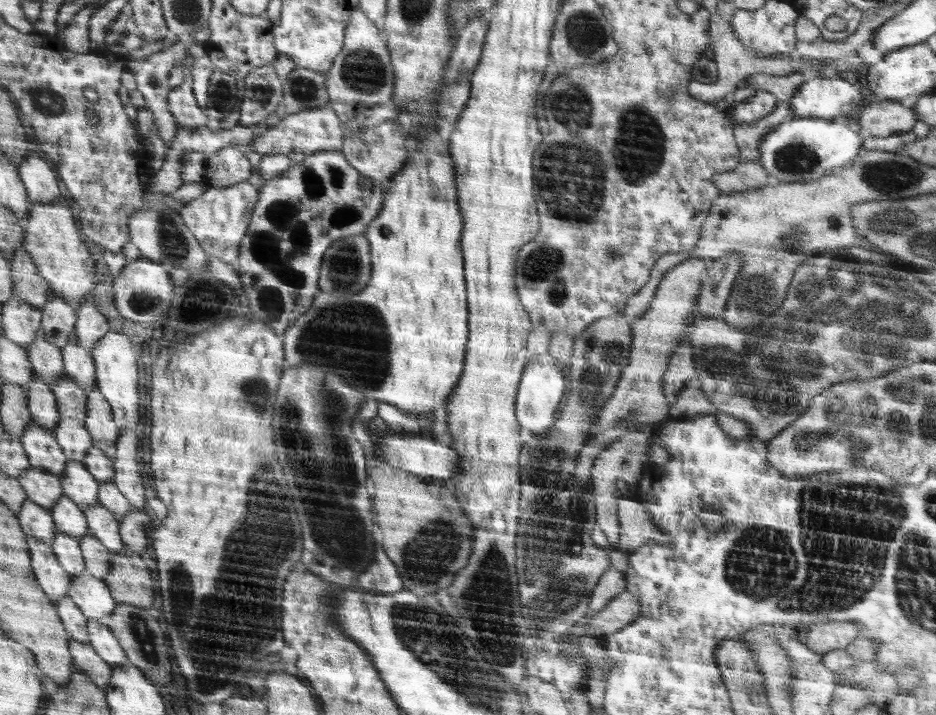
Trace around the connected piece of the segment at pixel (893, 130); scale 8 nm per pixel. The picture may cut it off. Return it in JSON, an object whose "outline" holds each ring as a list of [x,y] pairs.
{"outline":[[[898,102],[868,103],[859,114],[851,118],[864,135],[870,137],[887,137],[912,131],[914,124],[920,120],[916,109],[907,108]]]}

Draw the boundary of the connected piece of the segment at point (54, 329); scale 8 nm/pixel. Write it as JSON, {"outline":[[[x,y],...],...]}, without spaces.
{"outline":[[[52,290],[43,308],[43,329],[51,343],[63,349],[77,334],[78,322],[76,306],[70,304],[60,293]]]}

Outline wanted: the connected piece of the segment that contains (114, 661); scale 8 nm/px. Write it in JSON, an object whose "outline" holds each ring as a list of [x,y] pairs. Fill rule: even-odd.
{"outline":[[[89,619],[88,630],[90,631],[90,641],[95,649],[114,668],[124,666],[131,661],[126,649],[109,626],[102,621]]]}

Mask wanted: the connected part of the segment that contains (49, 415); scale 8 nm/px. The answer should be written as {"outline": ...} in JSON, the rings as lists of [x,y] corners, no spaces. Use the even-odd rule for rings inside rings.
{"outline":[[[36,375],[28,392],[29,407],[36,424],[56,432],[62,422],[63,414],[59,409],[59,400],[53,388],[44,383],[40,375]]]}

